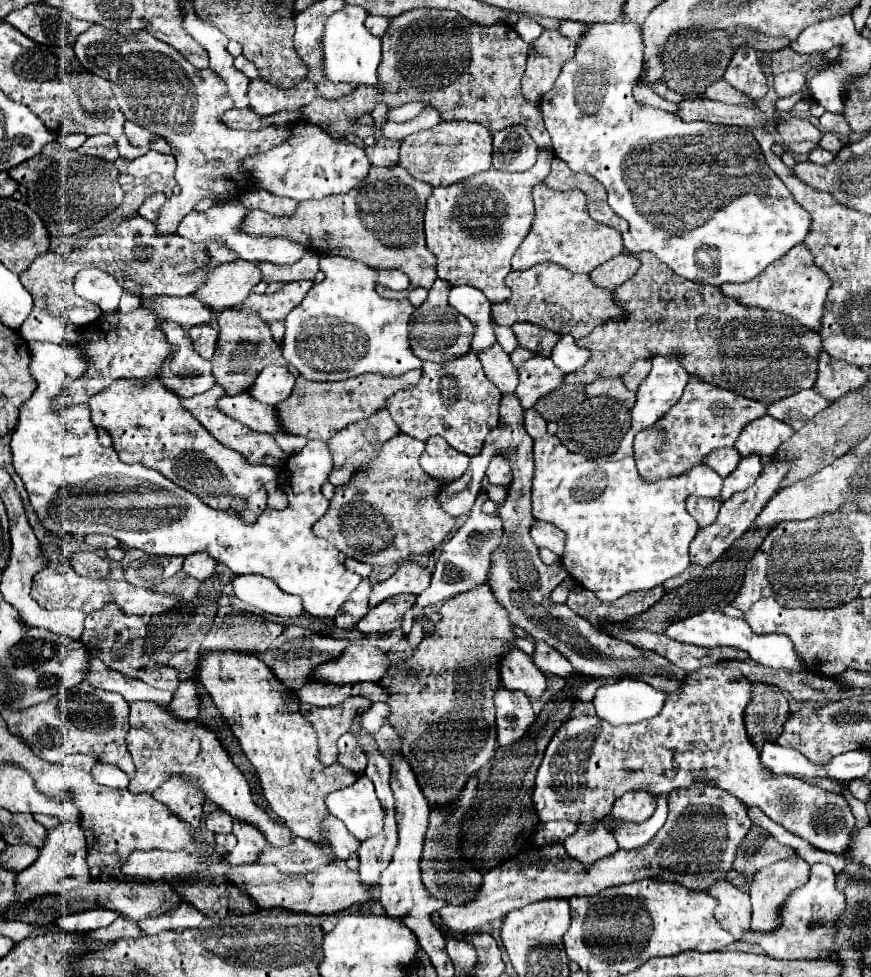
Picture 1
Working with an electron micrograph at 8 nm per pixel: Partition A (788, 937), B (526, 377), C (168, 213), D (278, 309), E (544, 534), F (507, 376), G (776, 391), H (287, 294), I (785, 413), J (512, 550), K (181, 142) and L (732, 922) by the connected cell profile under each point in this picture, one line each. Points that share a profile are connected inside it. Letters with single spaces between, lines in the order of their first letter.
A
B
C K
D H
E
F
G
I
J
L

